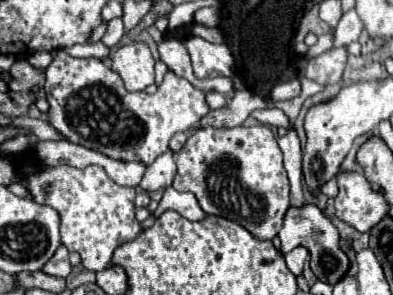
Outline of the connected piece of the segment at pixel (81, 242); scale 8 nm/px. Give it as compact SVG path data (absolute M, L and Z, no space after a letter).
M25 163L25 185L31 199L39 205L53 207L61 217L61 243L69 251L77 251L83 259L83 267L89 271L103 271L109 267L113 251L127 241L137 239L141 225L135 219L135 189L117 185L107 173L89 165L83 169L61 167L37 167L37 163Z

